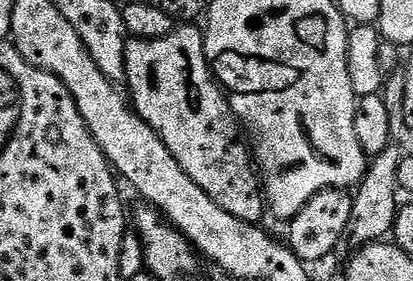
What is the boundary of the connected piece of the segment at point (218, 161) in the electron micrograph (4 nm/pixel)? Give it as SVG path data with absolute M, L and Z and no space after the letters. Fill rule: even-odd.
M193 23L179 24L168 35L155 41L127 40L124 85L125 88L130 88L128 97L134 112L154 128L160 139L164 139L176 163L184 167L184 171L194 180L196 187L200 187L212 200L220 203L224 211L236 215L236 219L258 223L263 220L262 213L264 217L264 193L260 188L260 177L256 172L251 150L240 132L239 122L230 110L230 102L210 71L210 63L202 46L203 36L203 30Z

